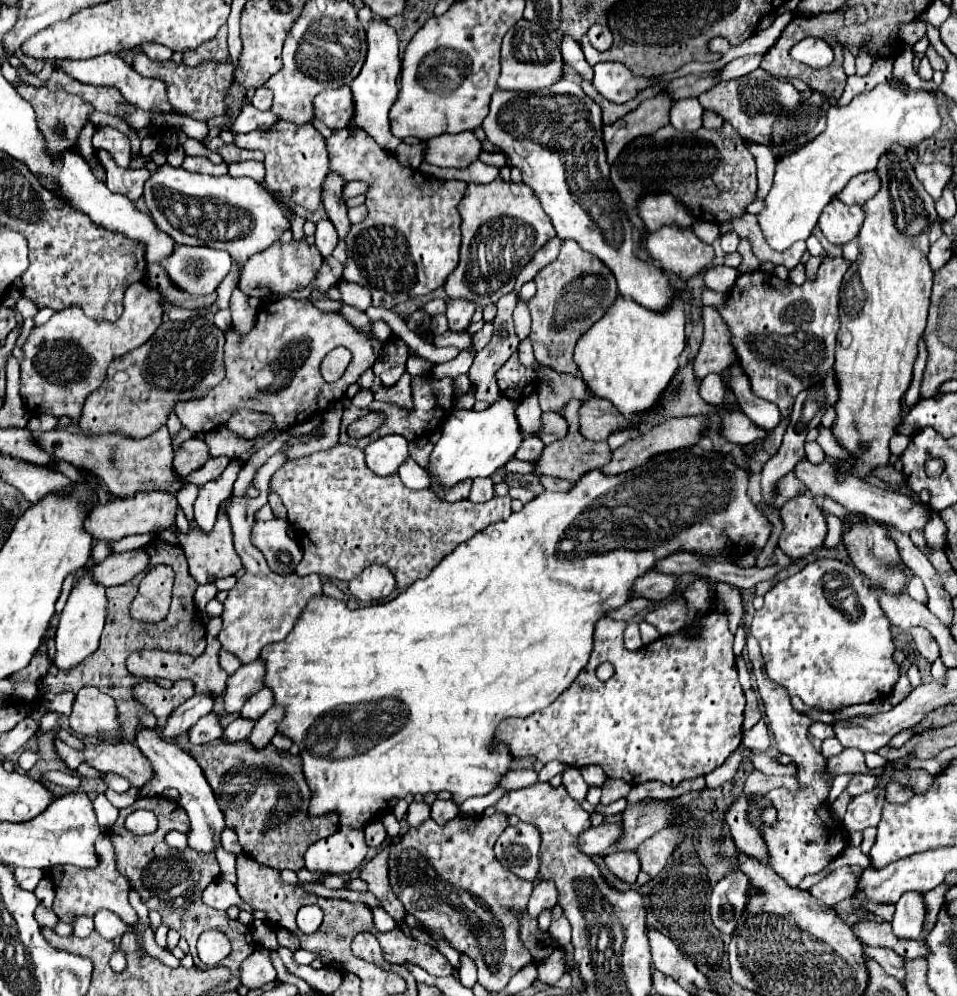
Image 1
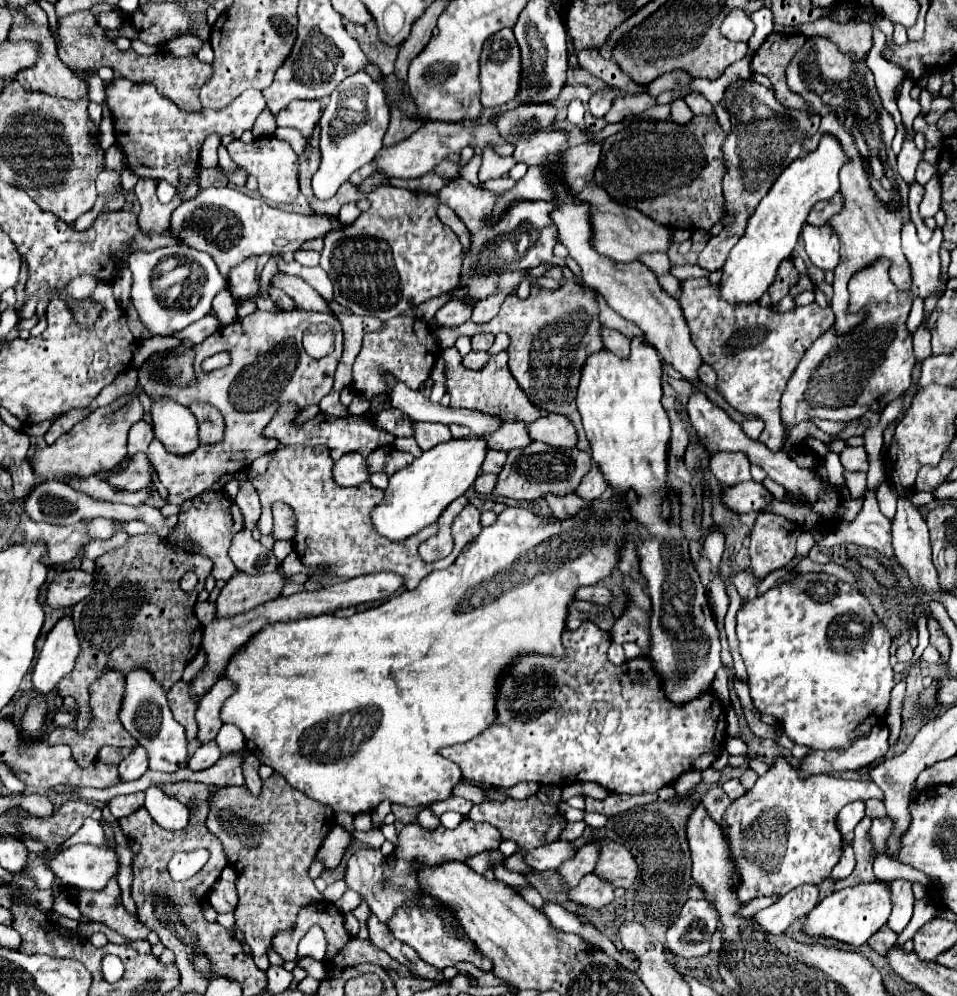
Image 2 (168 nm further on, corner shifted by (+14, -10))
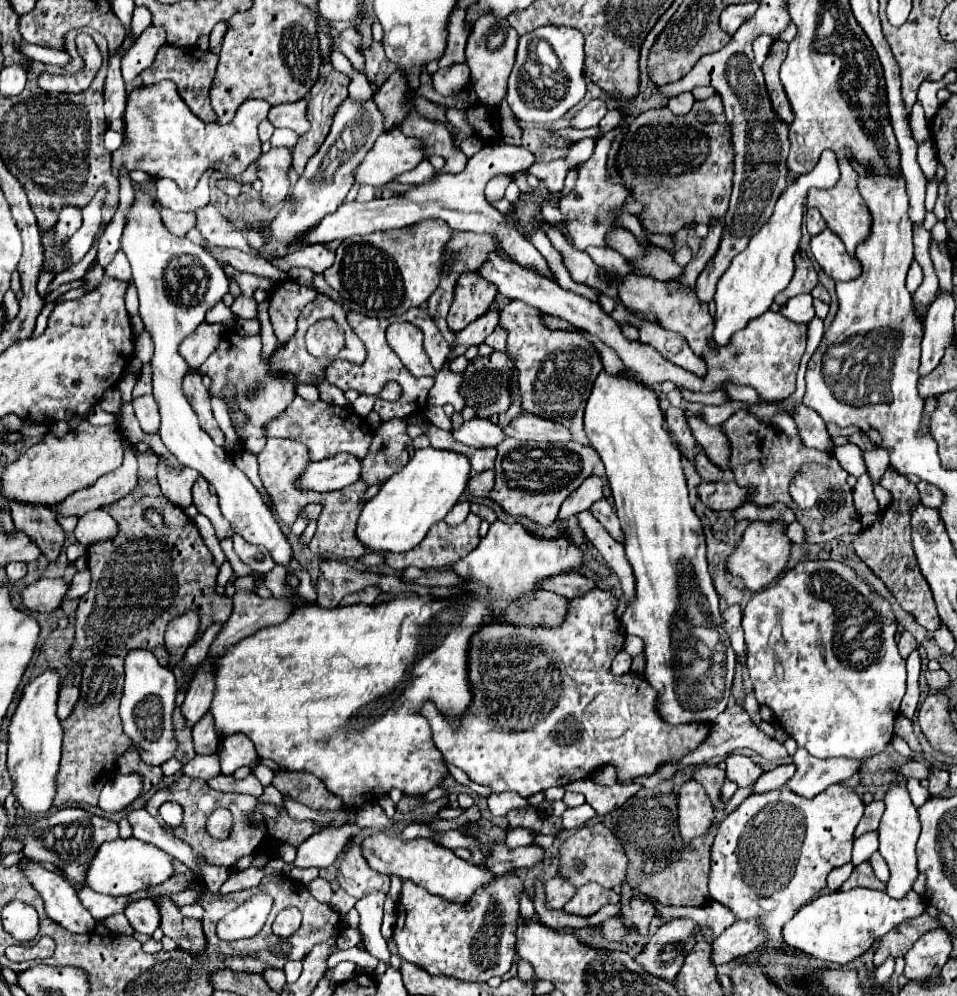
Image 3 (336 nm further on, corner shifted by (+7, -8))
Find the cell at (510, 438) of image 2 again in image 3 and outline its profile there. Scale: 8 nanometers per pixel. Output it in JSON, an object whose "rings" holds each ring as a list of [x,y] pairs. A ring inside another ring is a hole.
{"rings":[[[469,419],[457,431],[453,431],[453,437],[463,445],[471,445],[479,449],[495,447],[505,439],[503,429],[499,425],[493,425],[489,419]]]}

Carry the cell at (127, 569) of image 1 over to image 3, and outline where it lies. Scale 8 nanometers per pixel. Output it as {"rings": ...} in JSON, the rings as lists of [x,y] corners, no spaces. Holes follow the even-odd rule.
{"rings":[[[39,579],[21,593],[21,607],[31,611],[55,611],[69,585],[63,579]]]}

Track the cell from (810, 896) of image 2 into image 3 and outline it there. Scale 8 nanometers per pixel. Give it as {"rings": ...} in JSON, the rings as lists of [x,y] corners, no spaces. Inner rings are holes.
{"rings":[[[735,921],[711,943],[711,963],[715,967],[731,963],[763,943],[763,933],[755,921]]]}

